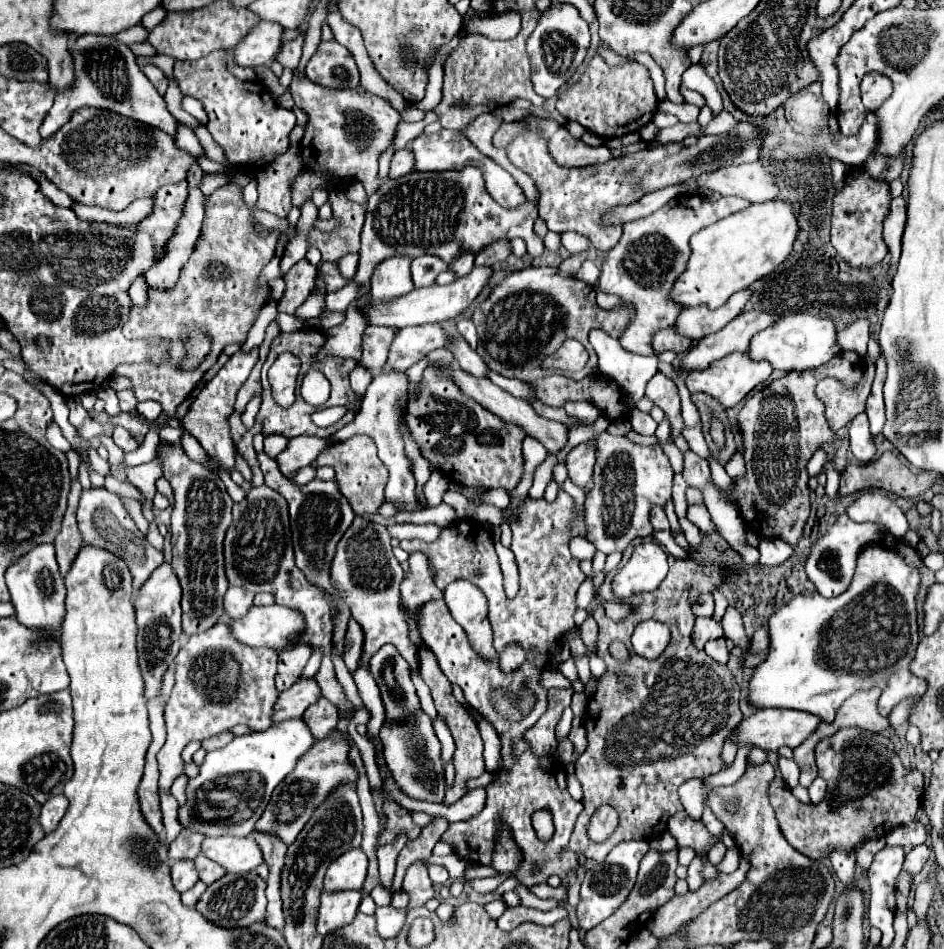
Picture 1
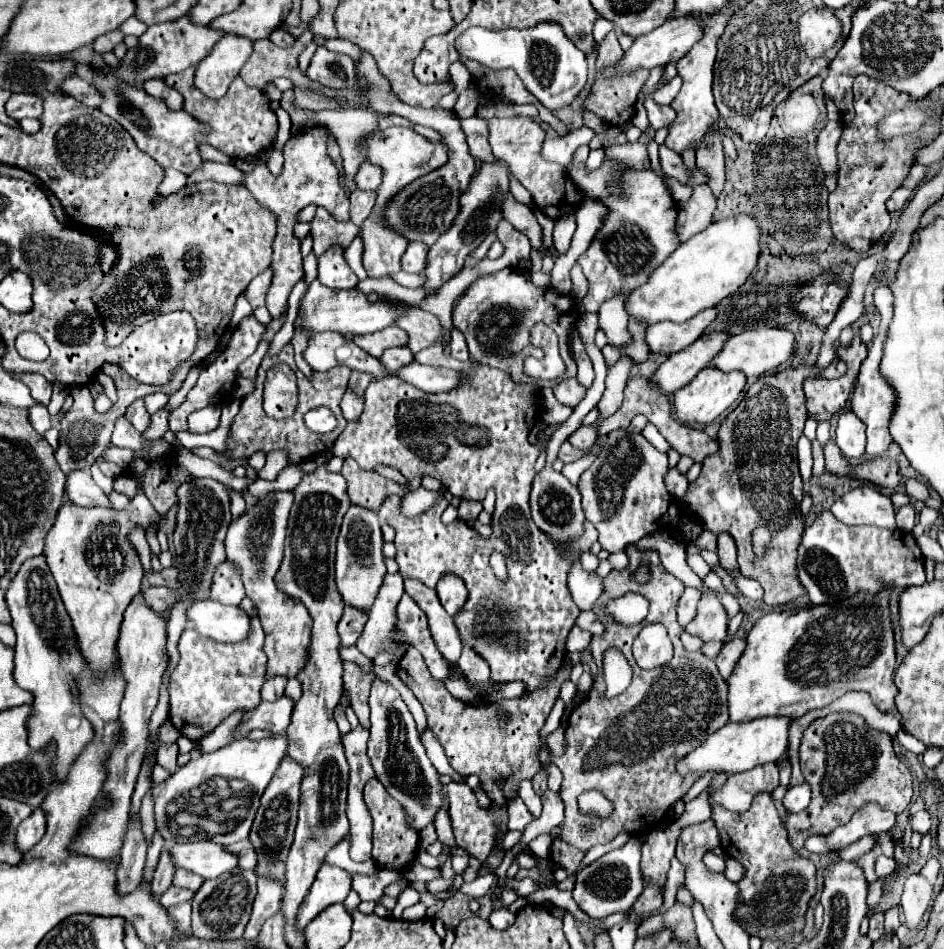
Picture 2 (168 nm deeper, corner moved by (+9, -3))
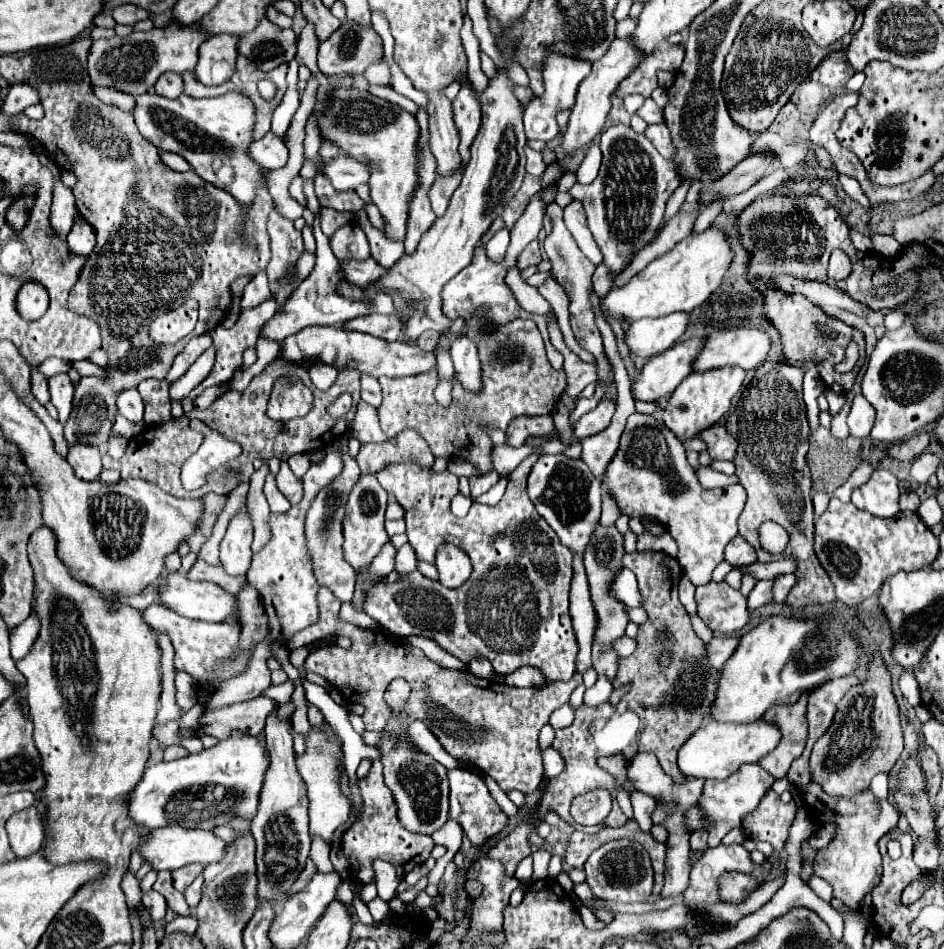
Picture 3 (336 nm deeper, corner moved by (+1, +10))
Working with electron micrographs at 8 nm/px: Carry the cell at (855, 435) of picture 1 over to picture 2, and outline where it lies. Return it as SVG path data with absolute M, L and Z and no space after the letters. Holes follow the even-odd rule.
M843 412L839 416L839 426L837 426L837 446L841 448L843 456L847 458L861 458L865 454L865 424L853 414L853 412Z

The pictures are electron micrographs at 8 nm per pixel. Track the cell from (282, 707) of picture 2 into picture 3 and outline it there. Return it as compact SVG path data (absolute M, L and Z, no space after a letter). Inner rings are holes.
M257 697L257 699L245 701L245 703L235 703L235 705L217 709L217 711L205 711L199 719L195 733L183 731L183 729L179 729L179 733L183 737L207 733L217 739L227 739L233 729L239 729L249 735L259 735L259 733L263 733L265 721L273 709L275 709L273 699Z

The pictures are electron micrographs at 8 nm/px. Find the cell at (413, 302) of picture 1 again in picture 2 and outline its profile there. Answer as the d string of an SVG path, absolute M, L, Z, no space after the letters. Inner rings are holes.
M317 278L311 282L307 294L299 302L299 312L295 320L295 328L301 328L307 336L319 334L319 332L339 332L343 336L355 336L355 334L371 334L381 328L387 328L393 324L393 308L385 308L385 304L369 304L367 296L359 290L335 290L323 286Z

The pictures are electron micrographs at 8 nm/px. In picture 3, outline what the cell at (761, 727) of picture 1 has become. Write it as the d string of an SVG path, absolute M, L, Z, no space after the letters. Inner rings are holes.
M763 719L753 723L715 723L707 721L699 731L695 731L685 745L679 749L677 765L687 777L703 777L703 779L725 779L743 763L757 763L767 753L771 753L781 741L781 731L773 727L773 723L765 723Z

